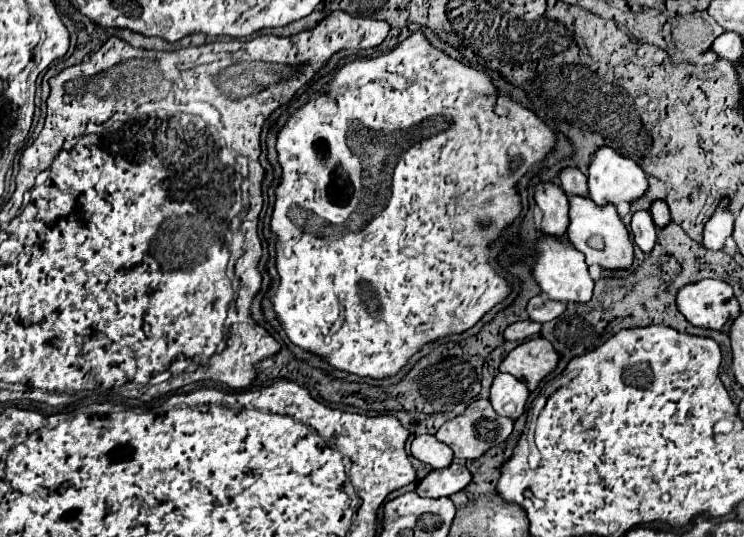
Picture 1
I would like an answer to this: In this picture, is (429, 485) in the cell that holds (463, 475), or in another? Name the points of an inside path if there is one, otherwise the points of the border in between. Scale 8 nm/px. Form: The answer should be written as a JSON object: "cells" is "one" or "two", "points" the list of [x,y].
{"cells":"one","points":[[447,479]]}

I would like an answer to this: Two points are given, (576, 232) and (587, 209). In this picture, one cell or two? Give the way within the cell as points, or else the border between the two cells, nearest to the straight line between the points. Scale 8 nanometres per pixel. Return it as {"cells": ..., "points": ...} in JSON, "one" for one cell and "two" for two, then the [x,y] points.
{"cells":"one","points":[[586,221]]}

